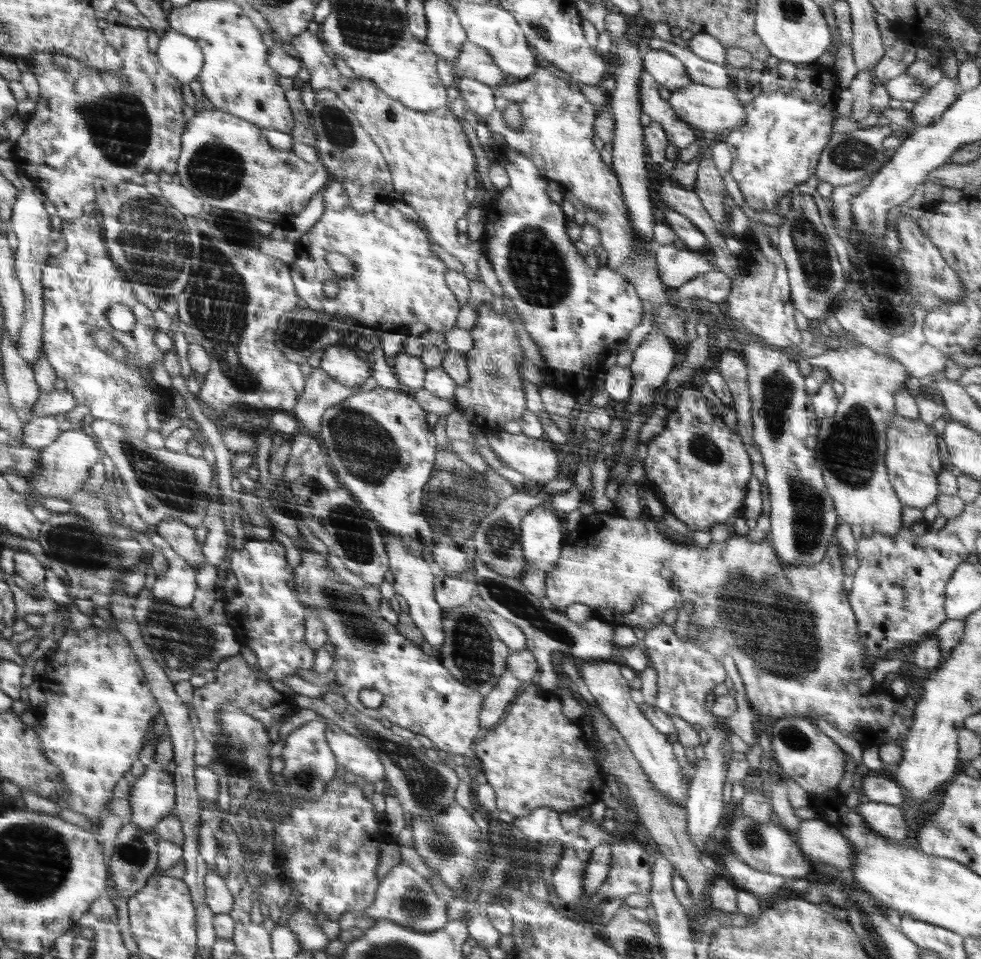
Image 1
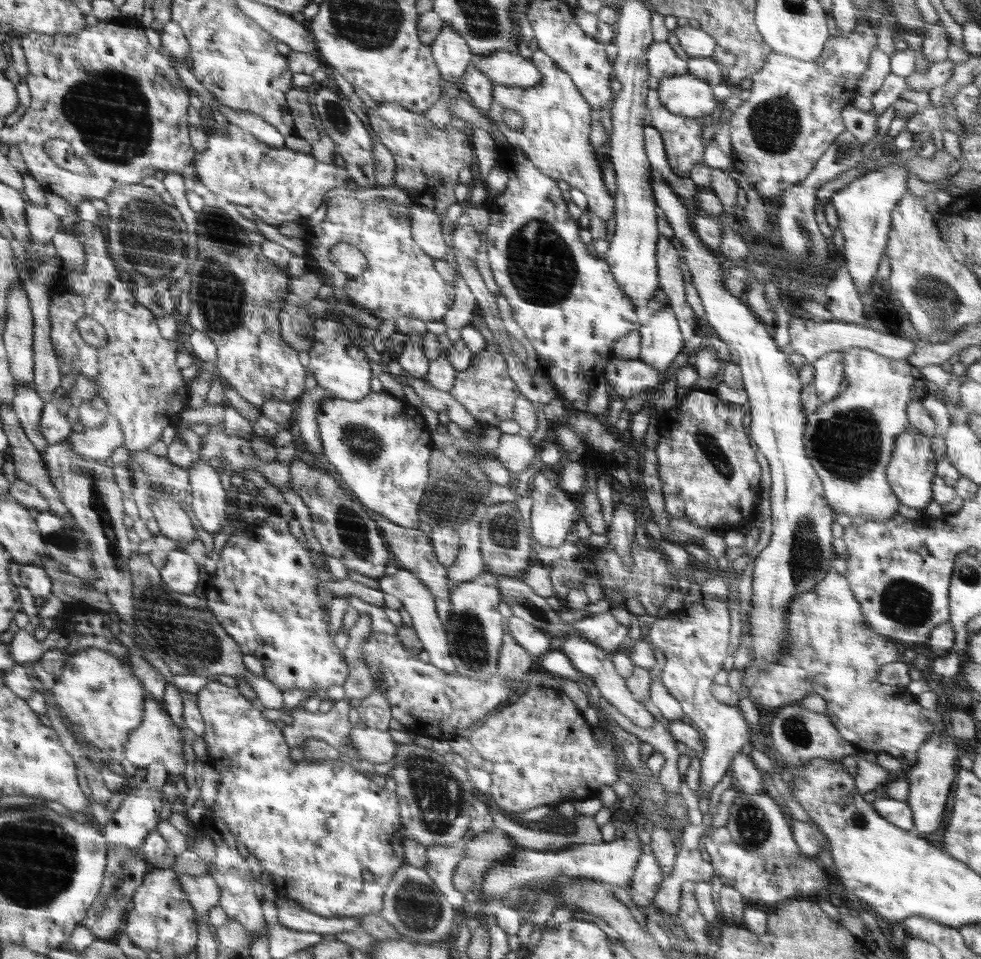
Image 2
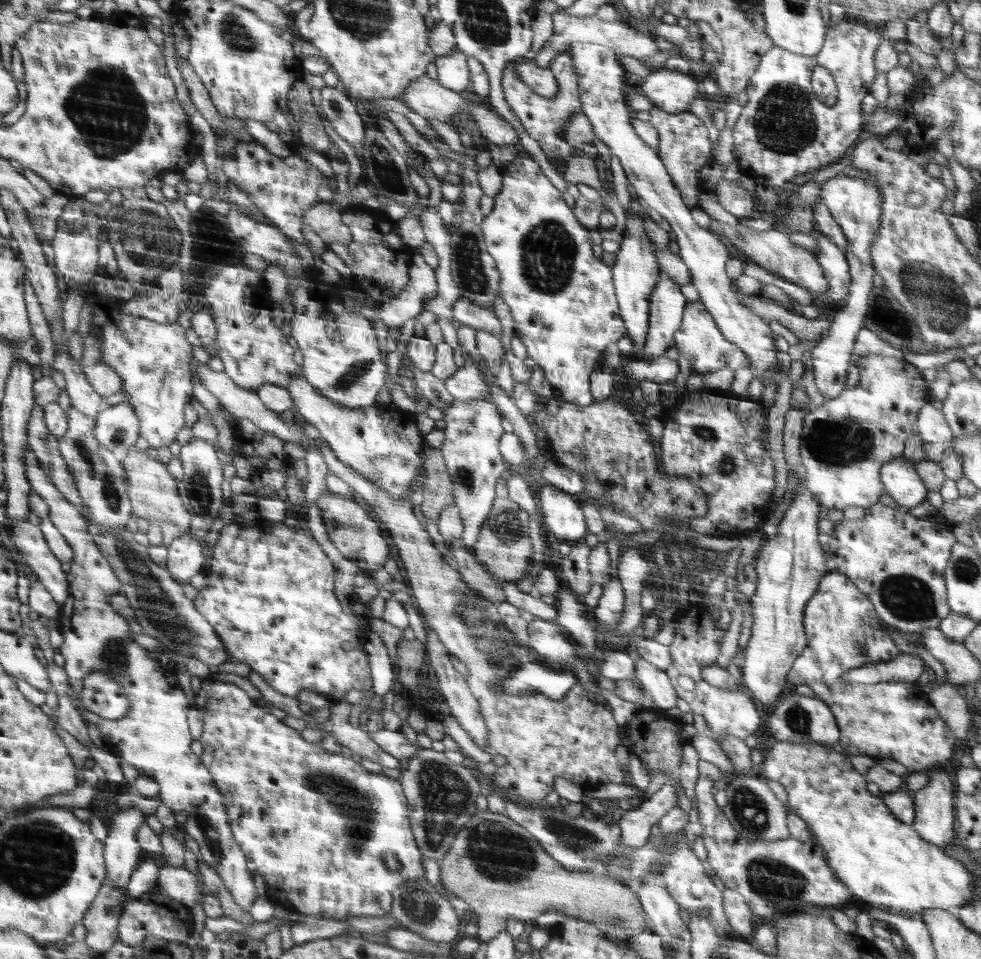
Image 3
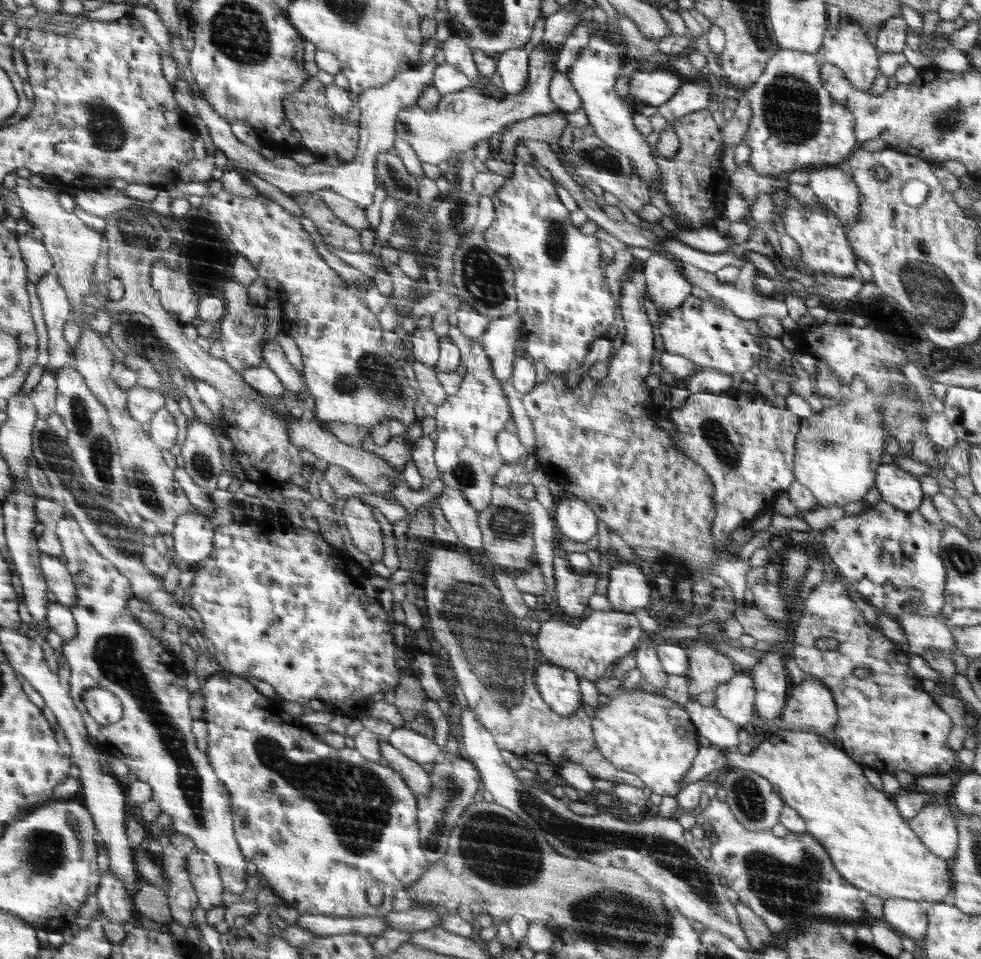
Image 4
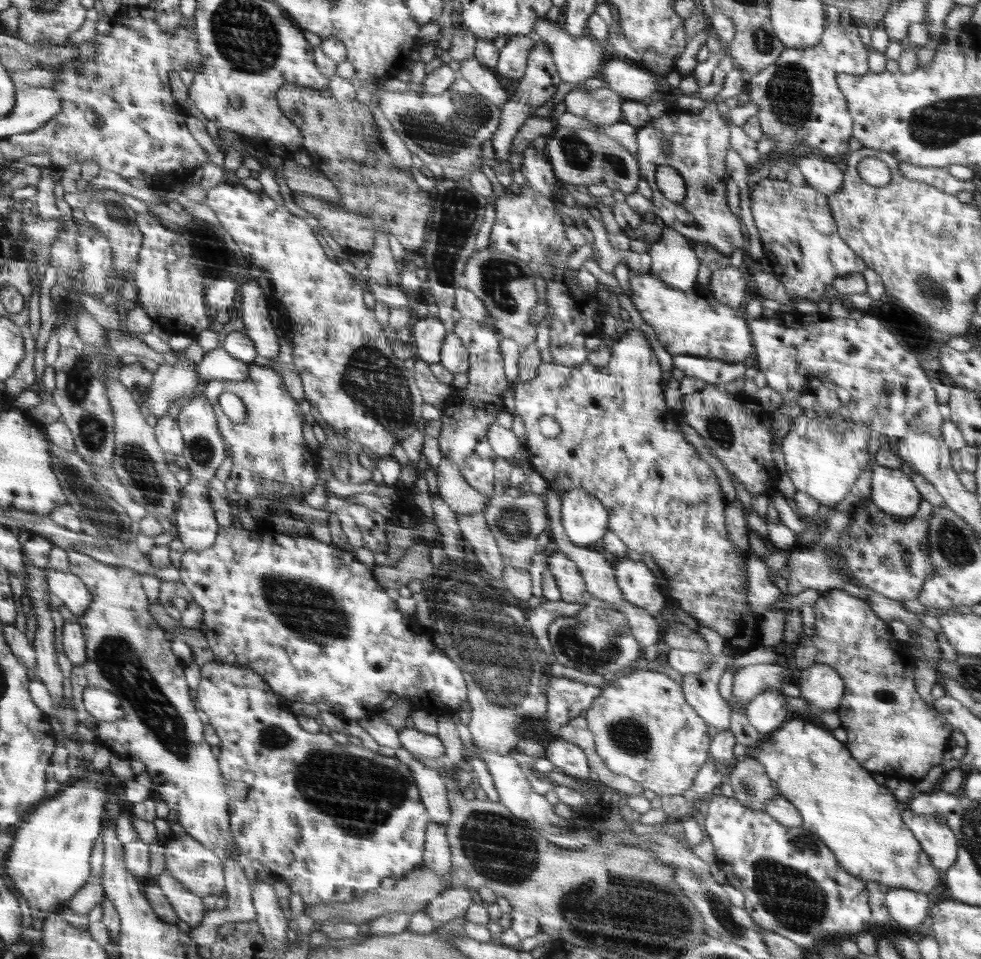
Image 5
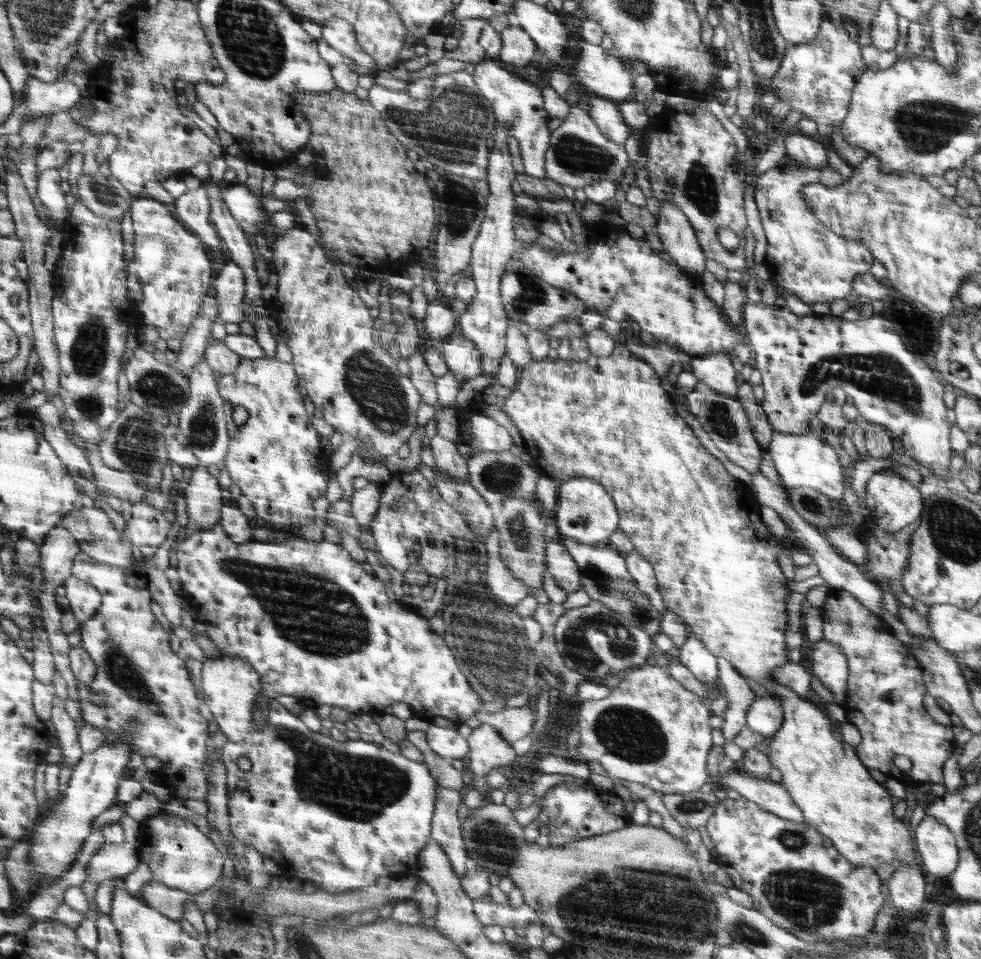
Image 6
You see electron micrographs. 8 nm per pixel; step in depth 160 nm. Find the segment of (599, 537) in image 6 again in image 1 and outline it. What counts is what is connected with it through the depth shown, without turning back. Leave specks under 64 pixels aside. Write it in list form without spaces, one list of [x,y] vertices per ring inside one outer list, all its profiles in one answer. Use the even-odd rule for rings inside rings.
[[[550,506],[535,507],[521,520],[523,555],[528,568],[550,571],[555,567],[563,550],[560,516]]]

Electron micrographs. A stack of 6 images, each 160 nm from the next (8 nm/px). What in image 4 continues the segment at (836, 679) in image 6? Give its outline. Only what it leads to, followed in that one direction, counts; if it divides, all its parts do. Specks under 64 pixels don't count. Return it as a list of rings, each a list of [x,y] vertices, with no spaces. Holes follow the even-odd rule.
[[[805,674],[805,679],[791,687],[782,710],[780,730],[812,732],[825,735],[835,730],[838,708],[833,694],[817,676]]]

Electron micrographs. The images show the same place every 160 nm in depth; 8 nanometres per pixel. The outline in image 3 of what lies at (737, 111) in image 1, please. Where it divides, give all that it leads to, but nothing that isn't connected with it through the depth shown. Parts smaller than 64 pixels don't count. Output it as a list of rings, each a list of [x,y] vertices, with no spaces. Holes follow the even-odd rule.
[[[664,68],[651,72],[645,78],[636,80],[636,82],[640,93],[648,96],[654,107],[660,107],[662,110],[672,114],[688,111],[693,100],[699,95],[699,93],[703,92],[701,84],[696,82],[696,80],[693,77],[690,77],[687,73]]]

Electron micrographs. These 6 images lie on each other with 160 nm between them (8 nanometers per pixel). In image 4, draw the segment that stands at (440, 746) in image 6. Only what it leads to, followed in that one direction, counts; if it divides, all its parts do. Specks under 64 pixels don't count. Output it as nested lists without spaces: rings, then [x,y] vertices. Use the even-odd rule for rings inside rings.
[[[408,725],[394,729],[392,734],[390,734],[390,738],[388,738],[388,743],[400,750],[406,757],[420,764],[441,761],[446,753],[433,739],[429,740],[421,734],[412,731]]]

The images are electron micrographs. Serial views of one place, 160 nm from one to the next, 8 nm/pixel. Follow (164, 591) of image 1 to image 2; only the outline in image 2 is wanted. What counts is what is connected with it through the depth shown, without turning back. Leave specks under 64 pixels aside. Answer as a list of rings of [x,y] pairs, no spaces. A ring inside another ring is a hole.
[[[179,549],[167,553],[166,564],[159,569],[161,577],[174,592],[193,594],[198,584],[198,564]]]

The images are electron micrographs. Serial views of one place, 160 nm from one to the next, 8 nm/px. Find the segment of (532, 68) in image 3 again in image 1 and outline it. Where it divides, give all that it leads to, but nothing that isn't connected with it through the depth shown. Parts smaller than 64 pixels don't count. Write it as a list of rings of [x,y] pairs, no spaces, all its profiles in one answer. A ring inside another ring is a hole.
[[[468,40],[461,44],[453,62],[453,72],[456,79],[474,78],[493,88],[508,76],[496,66],[485,48]]]

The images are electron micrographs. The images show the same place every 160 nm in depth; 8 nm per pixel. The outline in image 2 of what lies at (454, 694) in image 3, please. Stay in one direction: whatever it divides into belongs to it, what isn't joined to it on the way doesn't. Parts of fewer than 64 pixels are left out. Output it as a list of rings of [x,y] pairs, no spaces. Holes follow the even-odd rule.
[[[398,567],[397,572],[392,576],[384,576],[379,579],[380,591],[392,594],[400,599],[404,610],[408,611],[412,618],[412,628],[417,632],[418,638],[423,644],[423,650],[428,652],[430,663],[436,665],[447,673],[456,673],[455,664],[450,656],[450,647],[446,636],[444,624],[437,612],[436,600],[431,590],[408,569]]]

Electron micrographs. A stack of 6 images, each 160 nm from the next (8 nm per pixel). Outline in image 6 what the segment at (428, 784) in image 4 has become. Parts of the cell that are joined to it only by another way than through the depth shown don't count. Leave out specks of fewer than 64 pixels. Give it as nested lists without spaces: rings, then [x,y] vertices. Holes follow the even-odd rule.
[[[438,785],[435,791],[435,814],[431,824],[431,839],[444,850],[458,878],[462,878],[469,861],[466,842],[458,821],[461,791],[448,790]]]

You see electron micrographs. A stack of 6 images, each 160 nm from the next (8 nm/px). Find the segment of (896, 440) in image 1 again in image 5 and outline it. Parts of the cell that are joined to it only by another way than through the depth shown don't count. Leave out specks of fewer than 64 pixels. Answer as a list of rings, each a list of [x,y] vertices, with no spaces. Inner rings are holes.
[[[878,465],[872,469],[872,504],[892,518],[917,515],[922,496],[912,479],[902,469]]]

